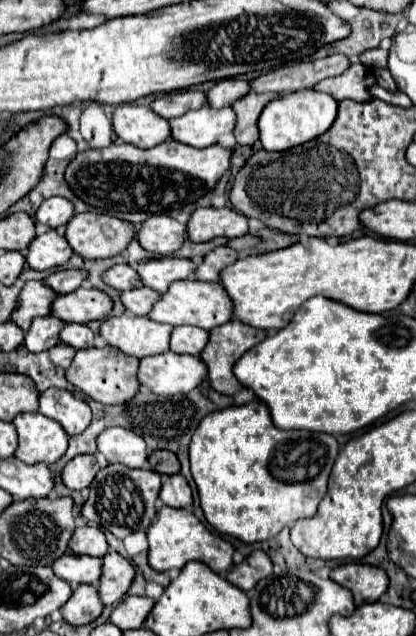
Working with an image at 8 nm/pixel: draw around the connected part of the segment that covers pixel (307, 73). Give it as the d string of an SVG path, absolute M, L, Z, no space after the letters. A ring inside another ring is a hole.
M332 55L318 61L302 61L292 67L278 67L268 73L250 79L250 91L254 93L288 93L310 89L326 77L344 73L350 61L344 55Z

